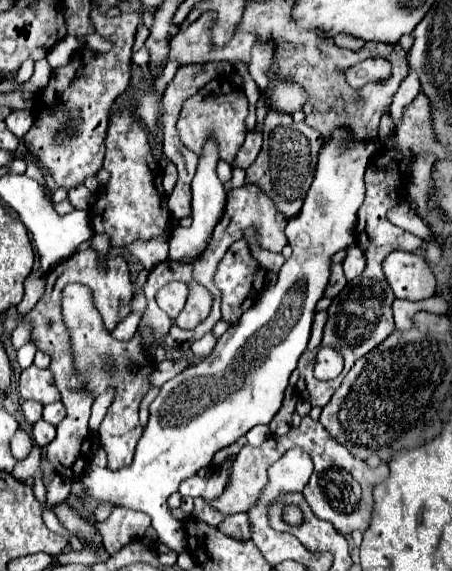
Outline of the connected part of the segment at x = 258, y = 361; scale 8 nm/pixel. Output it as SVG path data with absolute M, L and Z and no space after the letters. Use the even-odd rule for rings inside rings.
M334 129L334 133L342 133L338 151L334 151L334 135L326 137L322 143L320 155L318 155L314 181L304 199L304 205L294 219L288 219L286 237L292 247L290 261L282 265L278 279L266 287L258 303L250 307L234 325L228 327L228 331L218 339L214 351L208 357L204 357L196 365L190 365L188 369L184 369L182 373L178 373L174 379L166 381L160 387L160 395L150 405L150 421L144 429L144 435L140 437L136 445L136 455L134 455L132 465L122 467L118 471L112 471L108 467L98 467L94 463L86 465L78 481L82 483L80 501L90 513L94 513L100 505L144 511L152 517L152 527L156 529L158 539L164 545L168 545L176 553L186 551L184 523L170 515L166 499L174 491L178 491L178 485L182 479L192 477L198 473L200 467L206 467L212 461L216 451L232 445L238 437L246 435L252 427L260 423L268 425L272 417L280 411L284 393L288 387L288 379L292 371L296 369L296 363L308 345L314 305L322 297L328 277L330 277L330 257L338 253L340 249L346 249L348 245L354 243L356 213L366 193L364 171L366 171L370 157L376 151L376 143L354 141L348 129Z

